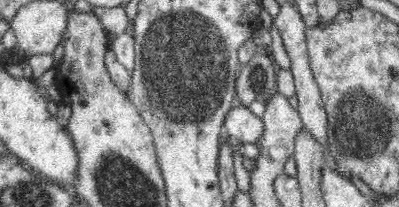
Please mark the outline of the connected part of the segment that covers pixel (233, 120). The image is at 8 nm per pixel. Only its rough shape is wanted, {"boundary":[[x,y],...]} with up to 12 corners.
{"boundary":[[237,104],[227,112],[223,131],[242,143],[257,143],[263,119]]}

